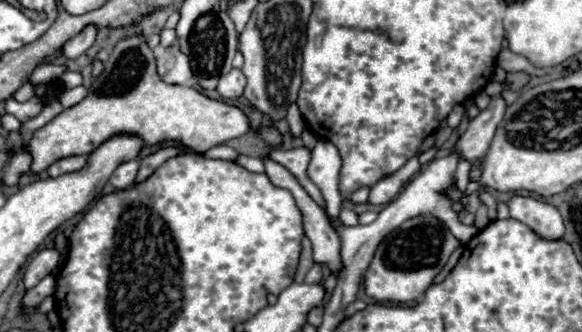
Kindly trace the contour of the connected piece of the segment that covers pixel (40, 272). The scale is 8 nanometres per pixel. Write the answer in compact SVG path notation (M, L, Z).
M42 249L42 251L38 251L32 257L32 261L30 261L30 265L28 265L26 273L24 273L26 289L36 287L44 277L52 275L56 271L58 263L60 263L60 253L56 249Z

